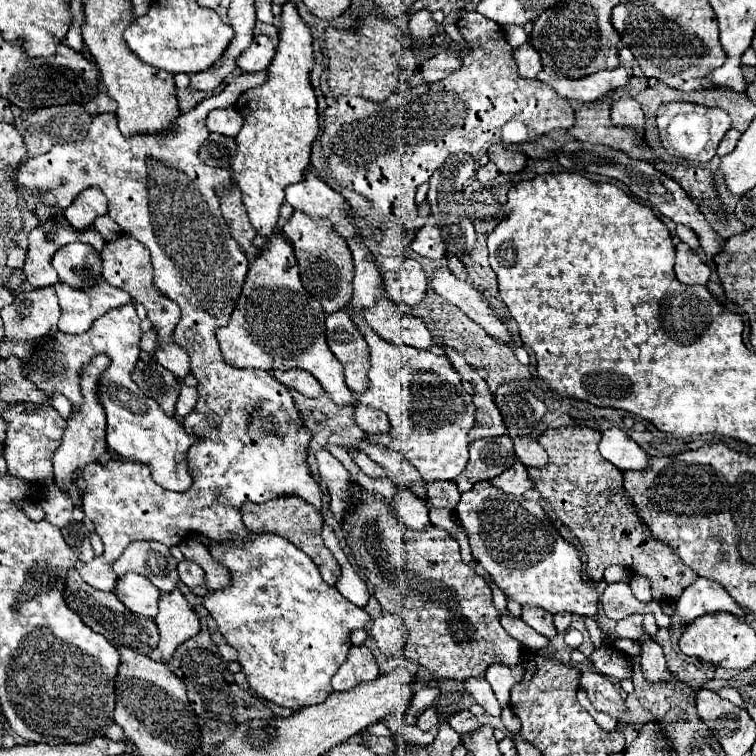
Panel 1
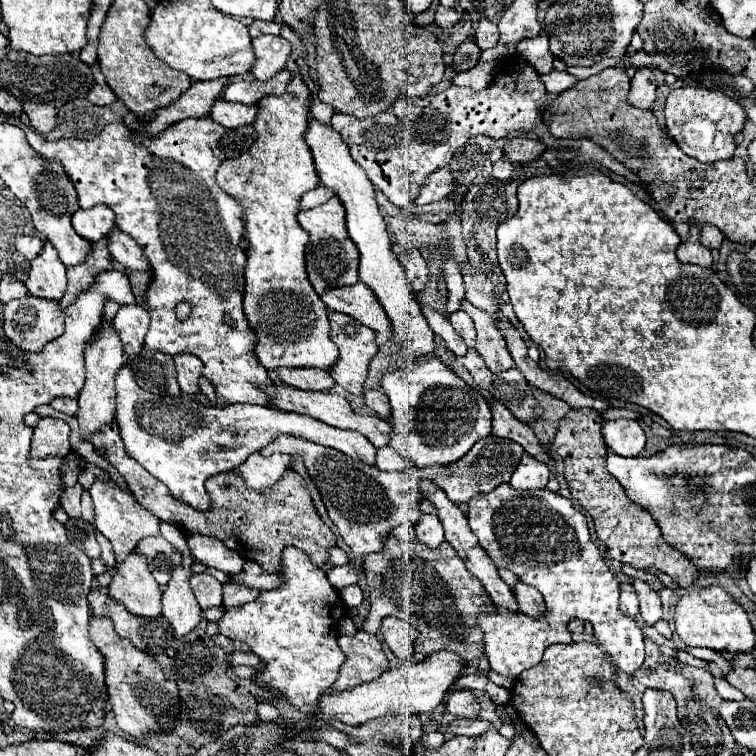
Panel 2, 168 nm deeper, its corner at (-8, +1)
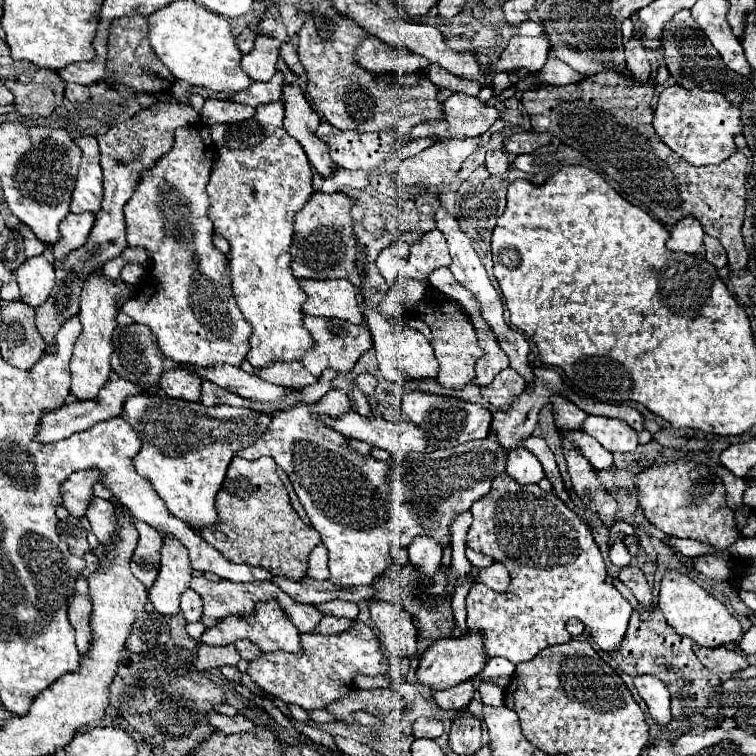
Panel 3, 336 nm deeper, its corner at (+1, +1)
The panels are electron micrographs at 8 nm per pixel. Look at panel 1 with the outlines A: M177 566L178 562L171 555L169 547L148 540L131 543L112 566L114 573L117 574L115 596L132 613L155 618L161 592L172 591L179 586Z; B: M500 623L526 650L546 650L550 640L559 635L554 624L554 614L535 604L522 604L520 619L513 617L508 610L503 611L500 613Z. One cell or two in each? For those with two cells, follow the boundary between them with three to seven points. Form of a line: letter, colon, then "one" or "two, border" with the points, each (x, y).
A: two, border (117, 578), (124, 572), (136, 571), (143, 574), (161, 591)
B: two, border (520, 618), (535, 630), (550, 639)

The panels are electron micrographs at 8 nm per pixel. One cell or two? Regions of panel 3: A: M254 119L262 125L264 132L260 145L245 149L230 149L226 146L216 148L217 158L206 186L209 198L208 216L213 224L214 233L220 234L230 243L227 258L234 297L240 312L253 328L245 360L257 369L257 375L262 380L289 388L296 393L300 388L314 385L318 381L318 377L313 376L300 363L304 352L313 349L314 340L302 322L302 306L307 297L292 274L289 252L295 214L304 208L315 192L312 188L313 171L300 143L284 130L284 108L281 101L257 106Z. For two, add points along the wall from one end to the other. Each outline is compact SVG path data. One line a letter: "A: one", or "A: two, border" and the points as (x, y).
A: two, border (299, 361), (274, 361), (257, 370)

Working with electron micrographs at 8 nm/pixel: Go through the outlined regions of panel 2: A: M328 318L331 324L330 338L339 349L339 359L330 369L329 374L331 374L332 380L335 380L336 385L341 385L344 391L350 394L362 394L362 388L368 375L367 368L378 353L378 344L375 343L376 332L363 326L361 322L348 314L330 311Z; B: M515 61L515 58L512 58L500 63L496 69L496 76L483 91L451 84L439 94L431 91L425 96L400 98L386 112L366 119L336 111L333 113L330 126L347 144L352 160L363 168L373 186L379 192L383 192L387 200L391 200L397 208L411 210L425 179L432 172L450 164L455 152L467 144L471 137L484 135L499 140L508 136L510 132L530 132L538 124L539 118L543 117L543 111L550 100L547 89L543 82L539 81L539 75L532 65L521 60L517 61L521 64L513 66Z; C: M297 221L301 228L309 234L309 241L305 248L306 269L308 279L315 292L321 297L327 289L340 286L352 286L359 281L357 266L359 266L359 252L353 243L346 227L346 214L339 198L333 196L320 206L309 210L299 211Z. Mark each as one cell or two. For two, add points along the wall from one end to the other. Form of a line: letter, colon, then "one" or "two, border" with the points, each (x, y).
A: one
B: one
C: one

